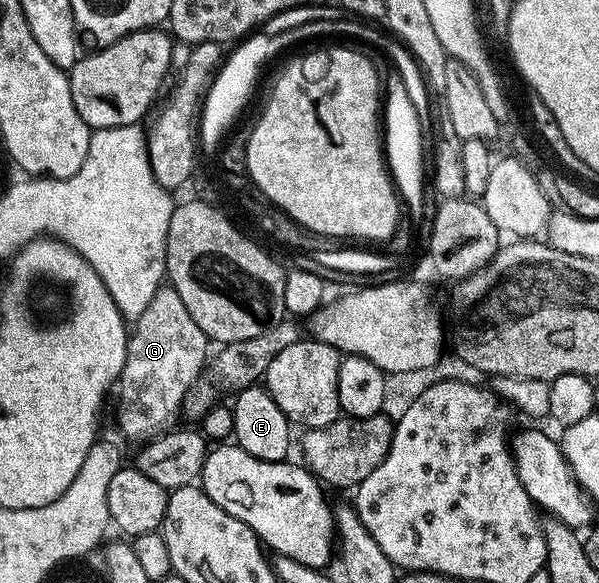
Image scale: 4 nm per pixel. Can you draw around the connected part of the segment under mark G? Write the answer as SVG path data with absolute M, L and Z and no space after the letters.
M166 284L156 292L156 296L152 296L152 304L148 304L148 308L144 308L144 312L133 323L132 329L129 331L126 340L126 359L124 360L124 368L122 375L118 377L116 383L116 394L118 390L118 430L126 438L142 438L141 440L149 440L165 431L171 425L170 422L174 417L179 417L182 409L182 401L184 396L194 387L194 383L199 381L202 365L206 362L206 345L208 339L206 333L200 328L200 324L196 324L196 320L192 320L192 316L188 316L188 308L184 308L184 300L180 300L180 296L174 290L174 287Z

